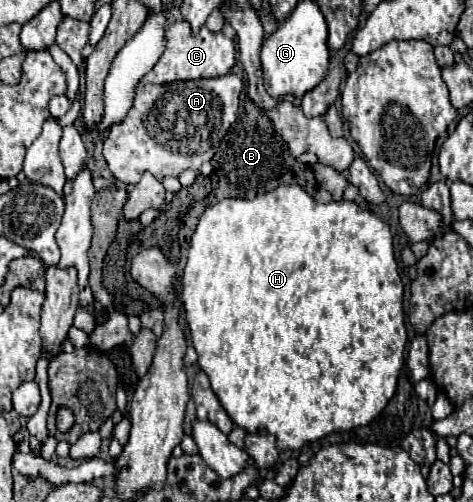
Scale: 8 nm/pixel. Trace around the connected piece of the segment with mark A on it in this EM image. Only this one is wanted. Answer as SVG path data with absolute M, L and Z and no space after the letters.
M234 73L166 85L140 83L126 119L112 127L104 141L104 159L112 175L120 183L132 185L138 183L146 171L156 179L164 179L166 175L178 177L186 169L198 171L204 161L212 159L216 147L236 121L240 91L242 79Z

